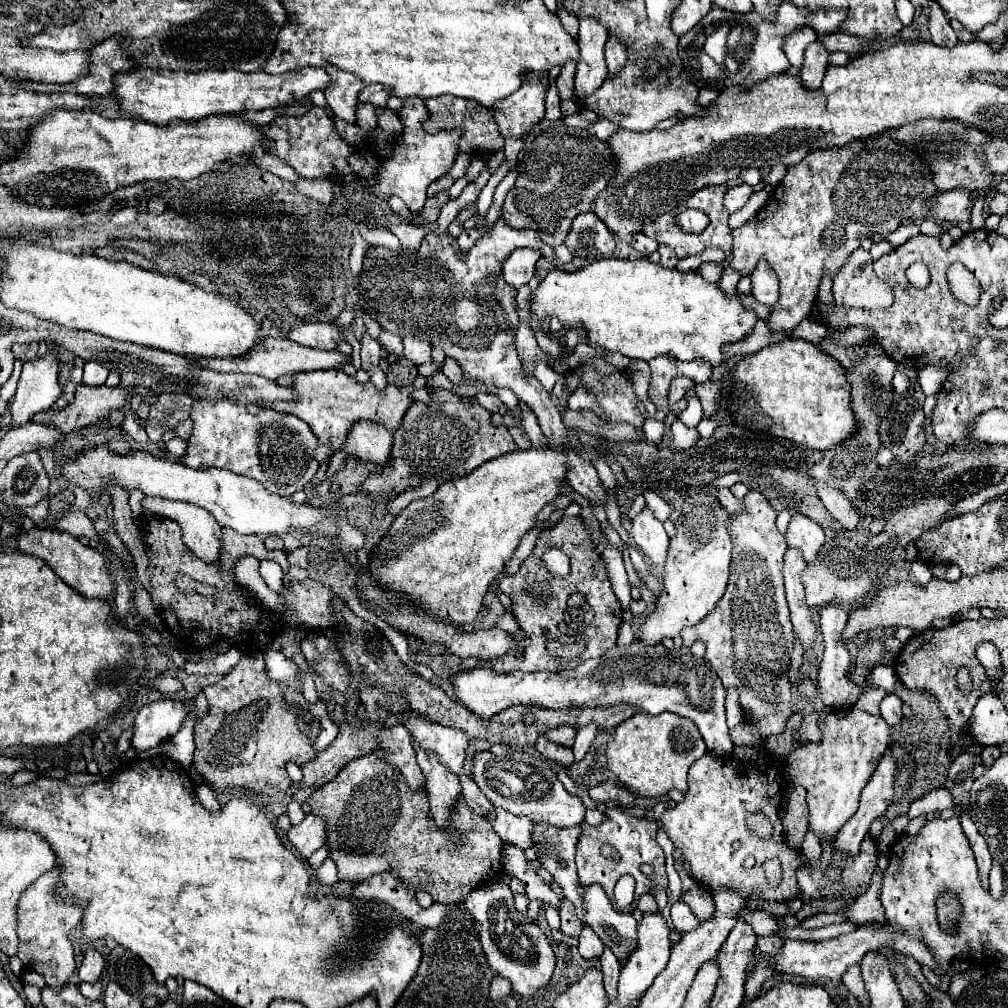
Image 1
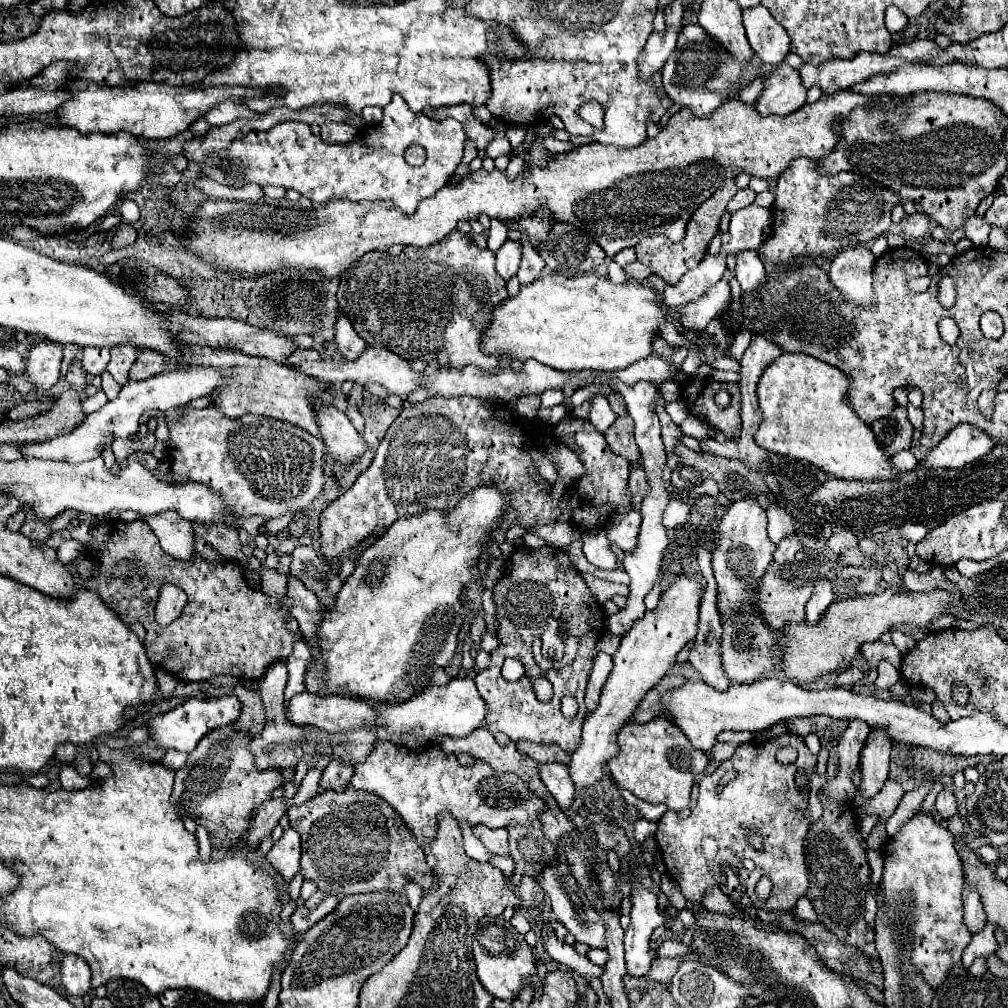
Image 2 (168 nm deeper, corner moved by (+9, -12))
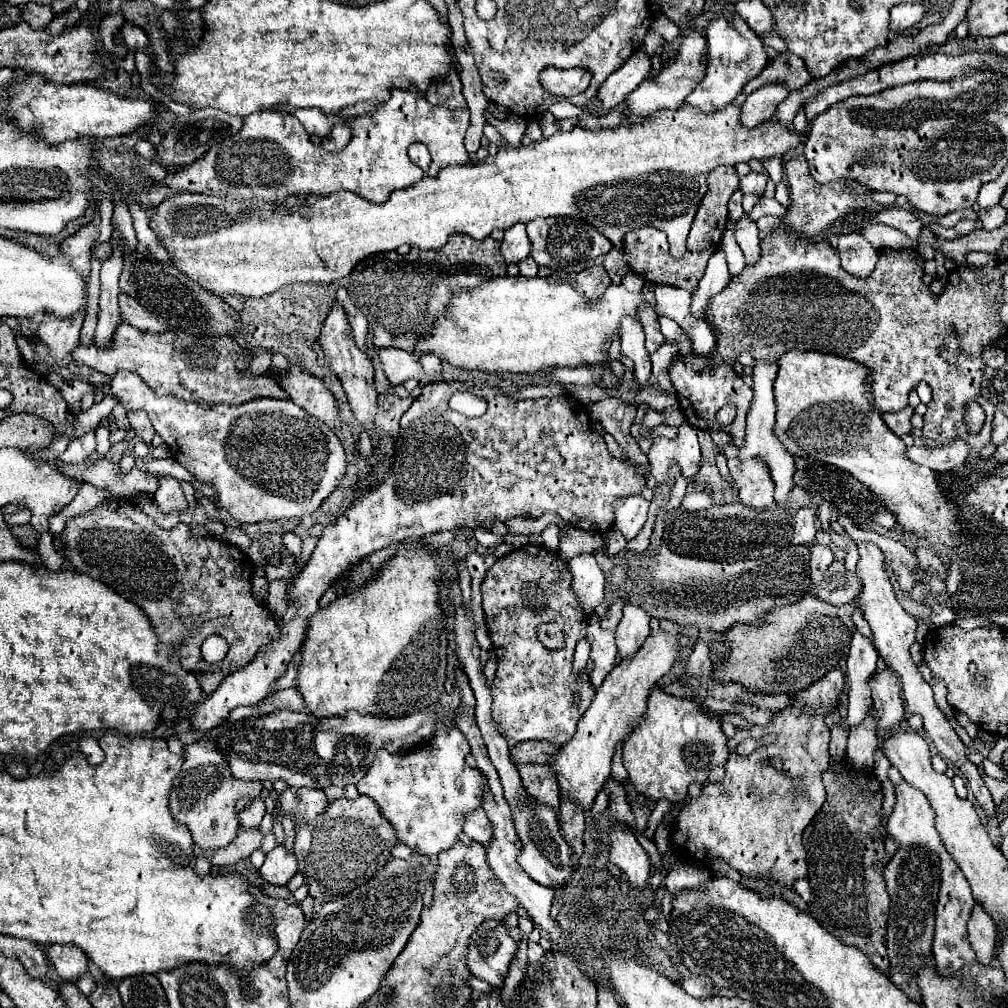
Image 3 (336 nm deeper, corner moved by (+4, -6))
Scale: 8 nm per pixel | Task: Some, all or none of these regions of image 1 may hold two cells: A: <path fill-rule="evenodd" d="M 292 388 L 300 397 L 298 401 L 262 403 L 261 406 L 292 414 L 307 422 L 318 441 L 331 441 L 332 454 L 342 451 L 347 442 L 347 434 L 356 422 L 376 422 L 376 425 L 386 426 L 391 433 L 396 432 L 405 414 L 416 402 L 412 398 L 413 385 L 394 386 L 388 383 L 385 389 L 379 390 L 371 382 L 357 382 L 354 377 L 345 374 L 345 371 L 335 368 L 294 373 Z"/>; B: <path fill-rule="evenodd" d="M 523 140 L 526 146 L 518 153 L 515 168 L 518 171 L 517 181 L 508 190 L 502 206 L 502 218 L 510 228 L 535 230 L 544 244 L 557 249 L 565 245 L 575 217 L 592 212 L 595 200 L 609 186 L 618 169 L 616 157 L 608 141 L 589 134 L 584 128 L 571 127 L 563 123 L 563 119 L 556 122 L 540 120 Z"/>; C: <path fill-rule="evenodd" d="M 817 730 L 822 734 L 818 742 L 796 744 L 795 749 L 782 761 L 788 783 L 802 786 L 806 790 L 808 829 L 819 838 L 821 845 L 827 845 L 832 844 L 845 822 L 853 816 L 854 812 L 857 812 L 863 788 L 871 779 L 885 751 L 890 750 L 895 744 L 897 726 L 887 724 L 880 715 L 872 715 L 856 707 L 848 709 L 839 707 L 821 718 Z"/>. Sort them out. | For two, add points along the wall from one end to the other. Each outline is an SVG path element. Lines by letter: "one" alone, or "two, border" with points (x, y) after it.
A: one
B: one
C: one

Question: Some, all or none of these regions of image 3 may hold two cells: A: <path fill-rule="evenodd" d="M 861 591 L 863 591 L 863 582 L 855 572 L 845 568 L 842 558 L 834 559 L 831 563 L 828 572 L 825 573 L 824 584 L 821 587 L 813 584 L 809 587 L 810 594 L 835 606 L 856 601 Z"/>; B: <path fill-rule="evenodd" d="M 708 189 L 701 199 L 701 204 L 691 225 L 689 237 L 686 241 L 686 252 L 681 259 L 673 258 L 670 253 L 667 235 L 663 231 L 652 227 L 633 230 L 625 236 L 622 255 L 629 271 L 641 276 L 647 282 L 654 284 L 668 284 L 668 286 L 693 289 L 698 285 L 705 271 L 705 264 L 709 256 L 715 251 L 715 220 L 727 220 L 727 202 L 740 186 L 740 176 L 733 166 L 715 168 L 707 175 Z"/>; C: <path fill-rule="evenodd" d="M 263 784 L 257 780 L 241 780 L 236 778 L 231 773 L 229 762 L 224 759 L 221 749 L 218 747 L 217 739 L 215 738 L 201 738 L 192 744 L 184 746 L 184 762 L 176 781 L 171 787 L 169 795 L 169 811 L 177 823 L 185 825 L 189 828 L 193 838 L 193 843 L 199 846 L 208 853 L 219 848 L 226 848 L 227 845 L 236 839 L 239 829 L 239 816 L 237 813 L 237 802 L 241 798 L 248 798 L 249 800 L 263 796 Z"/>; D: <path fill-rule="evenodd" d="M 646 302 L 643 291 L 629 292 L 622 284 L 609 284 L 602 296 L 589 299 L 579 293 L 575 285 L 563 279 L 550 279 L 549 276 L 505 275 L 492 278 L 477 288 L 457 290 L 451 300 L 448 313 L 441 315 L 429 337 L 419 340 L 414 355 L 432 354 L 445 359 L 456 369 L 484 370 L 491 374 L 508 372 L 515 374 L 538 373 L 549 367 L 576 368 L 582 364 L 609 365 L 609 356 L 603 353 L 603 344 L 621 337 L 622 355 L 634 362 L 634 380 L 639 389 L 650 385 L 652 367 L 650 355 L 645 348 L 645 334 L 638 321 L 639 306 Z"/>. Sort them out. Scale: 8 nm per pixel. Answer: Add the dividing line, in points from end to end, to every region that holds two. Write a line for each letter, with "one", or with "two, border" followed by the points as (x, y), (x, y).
A: one
B: one
C: one
D: two, border (637, 320), (629, 317), (624, 318), (620, 324), (620, 335)

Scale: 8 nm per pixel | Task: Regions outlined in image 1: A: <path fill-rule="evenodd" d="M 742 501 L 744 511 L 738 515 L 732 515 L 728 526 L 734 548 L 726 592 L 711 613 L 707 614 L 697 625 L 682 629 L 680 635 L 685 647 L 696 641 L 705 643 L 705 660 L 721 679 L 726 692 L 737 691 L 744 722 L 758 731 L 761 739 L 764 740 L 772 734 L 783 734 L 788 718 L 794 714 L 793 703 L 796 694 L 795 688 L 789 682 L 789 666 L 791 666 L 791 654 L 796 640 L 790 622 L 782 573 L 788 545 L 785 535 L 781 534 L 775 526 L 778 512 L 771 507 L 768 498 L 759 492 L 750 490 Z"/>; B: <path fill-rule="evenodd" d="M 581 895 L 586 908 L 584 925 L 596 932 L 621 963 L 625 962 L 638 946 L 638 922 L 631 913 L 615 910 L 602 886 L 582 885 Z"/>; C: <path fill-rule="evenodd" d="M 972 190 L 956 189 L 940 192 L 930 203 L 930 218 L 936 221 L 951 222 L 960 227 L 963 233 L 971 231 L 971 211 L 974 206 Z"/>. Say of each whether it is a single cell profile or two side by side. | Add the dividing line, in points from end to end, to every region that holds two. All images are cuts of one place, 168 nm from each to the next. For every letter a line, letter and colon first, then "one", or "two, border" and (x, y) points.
A: one
B: one
C: one

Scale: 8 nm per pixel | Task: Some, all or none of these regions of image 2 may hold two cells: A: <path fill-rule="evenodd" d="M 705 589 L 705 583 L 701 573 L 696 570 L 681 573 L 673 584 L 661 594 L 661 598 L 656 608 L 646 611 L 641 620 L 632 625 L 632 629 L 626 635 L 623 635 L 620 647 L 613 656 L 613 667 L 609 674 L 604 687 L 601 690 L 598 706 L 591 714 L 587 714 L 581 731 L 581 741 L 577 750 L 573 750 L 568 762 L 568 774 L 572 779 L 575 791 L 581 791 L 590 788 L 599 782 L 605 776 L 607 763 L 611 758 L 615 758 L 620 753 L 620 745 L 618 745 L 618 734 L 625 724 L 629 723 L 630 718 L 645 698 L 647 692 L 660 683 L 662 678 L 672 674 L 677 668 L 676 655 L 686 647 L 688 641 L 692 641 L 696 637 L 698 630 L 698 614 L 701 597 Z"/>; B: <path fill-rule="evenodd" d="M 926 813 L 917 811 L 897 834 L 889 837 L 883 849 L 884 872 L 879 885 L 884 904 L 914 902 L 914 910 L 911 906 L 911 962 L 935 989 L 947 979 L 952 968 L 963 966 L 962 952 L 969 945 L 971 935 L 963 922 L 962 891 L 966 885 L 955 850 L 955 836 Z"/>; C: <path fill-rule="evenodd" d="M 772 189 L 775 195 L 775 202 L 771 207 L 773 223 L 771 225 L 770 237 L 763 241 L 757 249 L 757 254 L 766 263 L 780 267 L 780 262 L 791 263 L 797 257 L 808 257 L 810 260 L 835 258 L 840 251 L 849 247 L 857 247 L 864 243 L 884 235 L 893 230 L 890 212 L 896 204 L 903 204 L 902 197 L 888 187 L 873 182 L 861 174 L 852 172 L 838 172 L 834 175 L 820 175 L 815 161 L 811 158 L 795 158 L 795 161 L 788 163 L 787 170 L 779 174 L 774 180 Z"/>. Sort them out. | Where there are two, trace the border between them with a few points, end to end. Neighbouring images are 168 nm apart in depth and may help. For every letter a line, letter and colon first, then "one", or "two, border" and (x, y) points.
A: one
B: one
C: one

